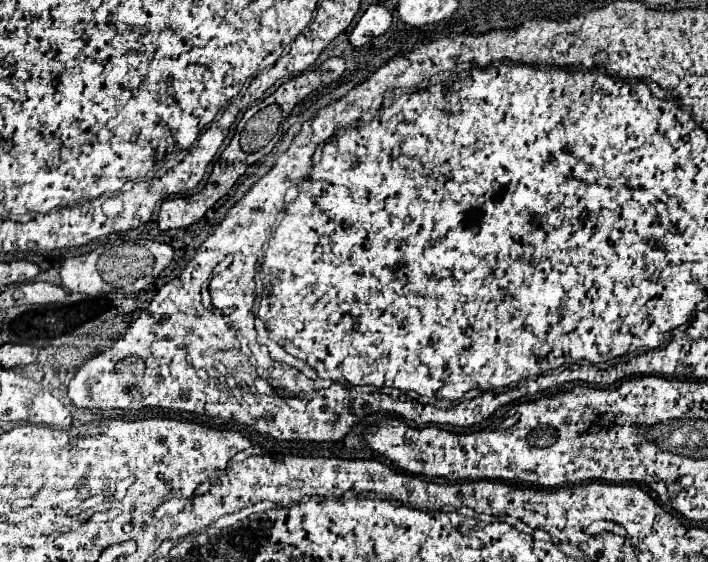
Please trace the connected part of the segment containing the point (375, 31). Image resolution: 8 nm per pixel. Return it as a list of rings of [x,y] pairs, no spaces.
[[[372,4],[352,30],[350,44],[364,46],[372,38],[386,34],[390,26],[392,26],[392,10],[386,8],[384,4]]]

